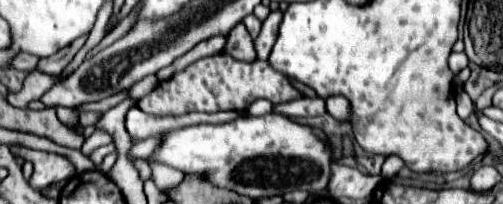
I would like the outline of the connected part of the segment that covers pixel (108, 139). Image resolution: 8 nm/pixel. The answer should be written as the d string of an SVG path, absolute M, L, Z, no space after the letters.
M97 128L97 130L95 130L95 132L85 140L81 152L87 156L91 150L95 150L95 148L99 148L99 146L103 146L103 144L111 144L111 142L113 142L113 136L111 136L109 132Z

